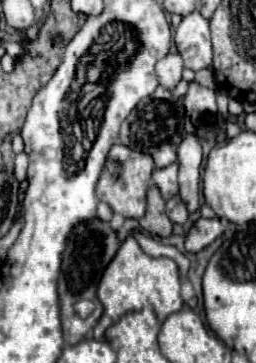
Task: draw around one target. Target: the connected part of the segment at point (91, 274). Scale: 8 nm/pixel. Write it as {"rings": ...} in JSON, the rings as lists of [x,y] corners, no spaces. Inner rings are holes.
{"rings":[[[90,218],[84,220],[82,224],[76,224],[68,236],[66,248],[62,252],[62,266],[60,266],[60,276],[58,276],[58,298],[60,298],[60,320],[62,320],[62,334],[66,344],[76,344],[82,338],[86,338],[94,324],[98,322],[100,314],[102,314],[102,304],[96,298],[96,288],[98,288],[98,280],[102,278],[102,272],[106,270],[106,266],[110,264],[110,260],[116,256],[118,248],[120,248],[120,240],[116,230],[110,228],[108,222],[102,222],[100,218]],[[78,300],[92,300],[96,304],[96,310],[88,316],[88,318],[80,318],[74,310],[74,304]]]}

